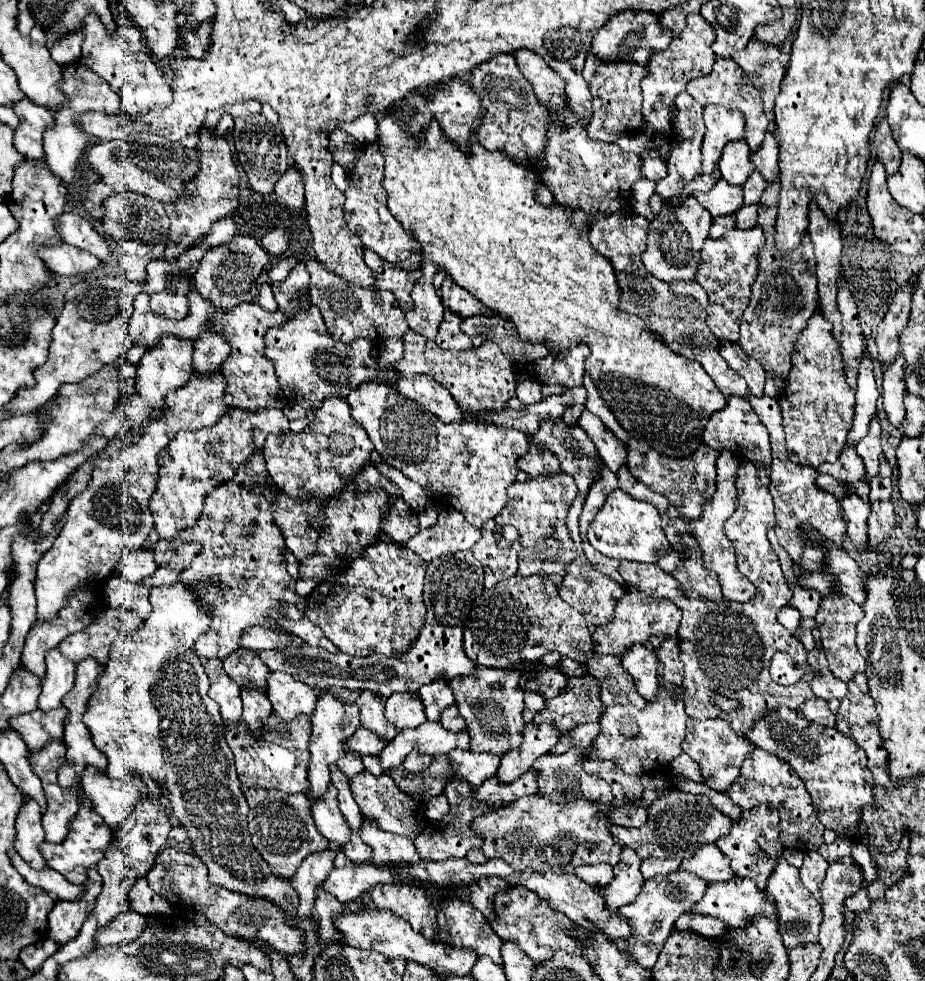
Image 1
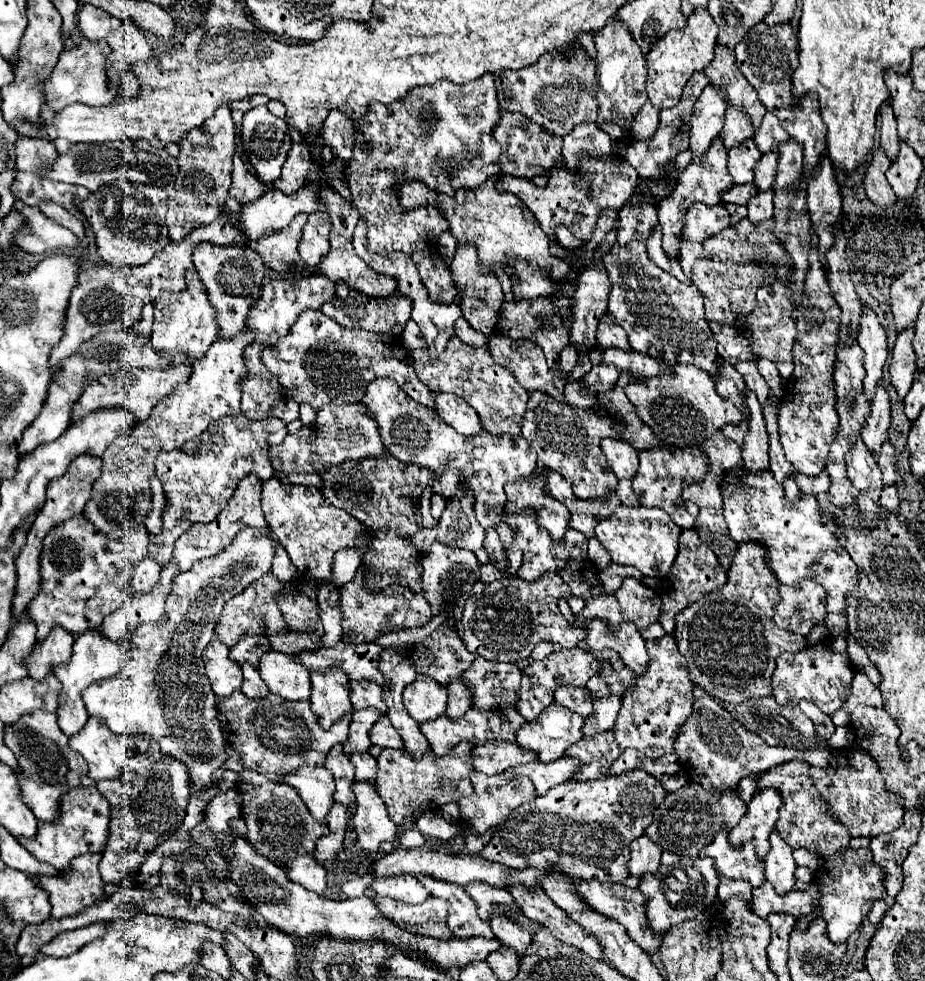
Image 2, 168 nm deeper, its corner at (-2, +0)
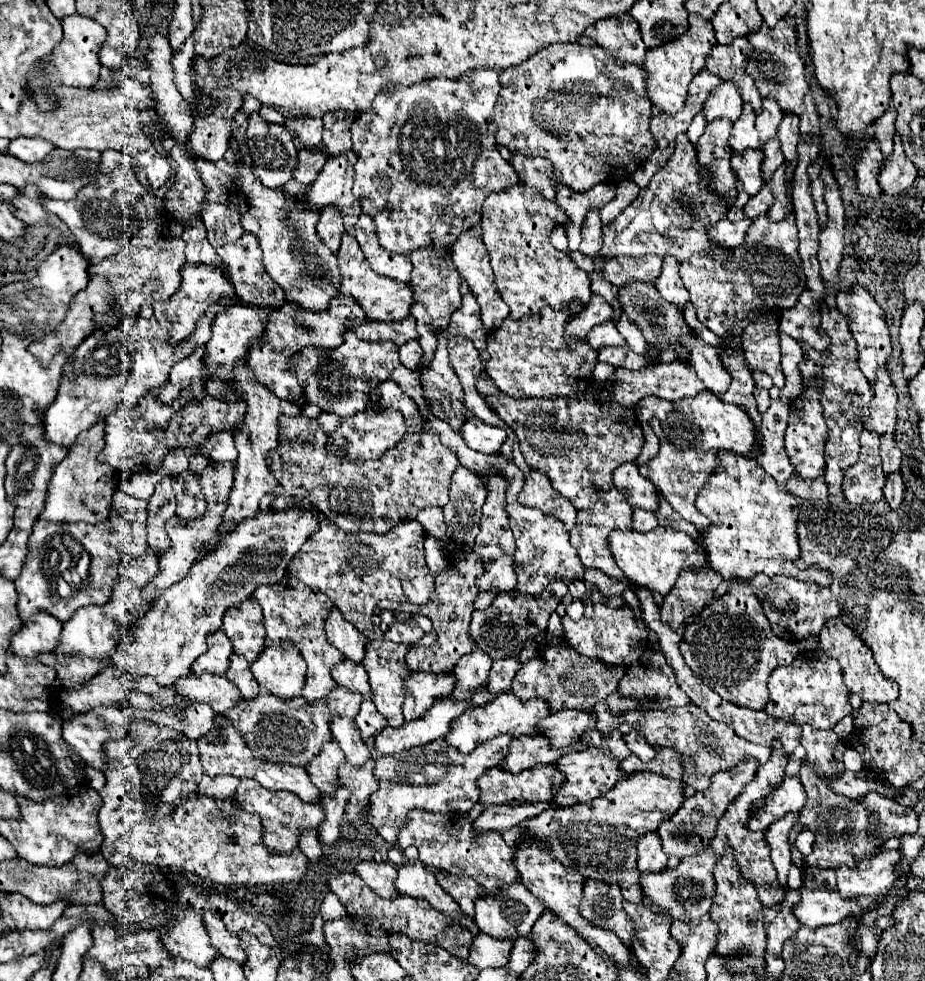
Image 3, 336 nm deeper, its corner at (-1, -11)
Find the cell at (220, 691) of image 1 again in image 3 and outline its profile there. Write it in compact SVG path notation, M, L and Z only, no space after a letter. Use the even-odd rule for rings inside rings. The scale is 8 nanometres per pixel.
M218 631L210 635L208 651L196 659L196 663L192 665L192 673L194 675L212 673L224 677L230 667L230 657L232 657L232 643L224 631Z

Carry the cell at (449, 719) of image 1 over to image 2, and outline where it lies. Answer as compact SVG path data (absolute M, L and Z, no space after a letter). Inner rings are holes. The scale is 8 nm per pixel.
M457 676L449 684L449 700L447 700L447 718L457 720L471 708L471 690L463 684L463 676Z

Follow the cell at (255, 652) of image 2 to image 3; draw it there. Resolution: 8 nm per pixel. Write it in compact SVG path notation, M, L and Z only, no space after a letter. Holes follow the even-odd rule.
M254 599L244 603L242 607L232 607L226 613L224 627L228 639L234 645L234 653L254 663L264 651L264 625L262 625L262 609Z

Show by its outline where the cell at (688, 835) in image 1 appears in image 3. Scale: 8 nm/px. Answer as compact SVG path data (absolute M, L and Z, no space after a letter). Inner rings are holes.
M746 761L746 763L738 763L738 767L732 767L730 771L720 771L718 775L714 775L712 785L706 791L698 791L694 797L686 799L678 813L674 813L670 819L662 821L656 835L662 841L662 849L666 855L674 855L674 857L694 857L698 855L702 849L706 849L712 841L712 837L716 835L716 827L718 827L718 819L724 815L726 807L742 793L742 789L754 779L758 769L758 763Z

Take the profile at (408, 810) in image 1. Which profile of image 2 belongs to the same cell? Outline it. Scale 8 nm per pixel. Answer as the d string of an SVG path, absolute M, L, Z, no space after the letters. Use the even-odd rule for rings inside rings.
M355 752L355 756L349 756L355 764L355 778L361 782L375 784L377 774L377 760L369 752Z

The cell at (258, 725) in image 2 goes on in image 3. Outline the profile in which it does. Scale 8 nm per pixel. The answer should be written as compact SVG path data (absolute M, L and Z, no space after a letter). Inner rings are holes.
M336 687L334 695L330 695L326 703L306 703L306 699L302 697L290 699L290 703L286 703L270 693L260 693L258 699L234 705L224 717L242 737L246 737L246 743L256 757L272 763L306 767L318 757L322 745L332 741L332 731L330 731L332 719L336 717L354 719L354 715L358 715L360 711L360 703L362 699L358 699L358 695L342 691L342 687Z

